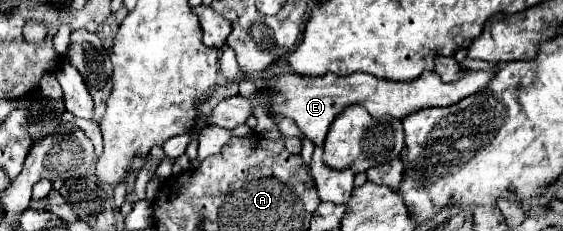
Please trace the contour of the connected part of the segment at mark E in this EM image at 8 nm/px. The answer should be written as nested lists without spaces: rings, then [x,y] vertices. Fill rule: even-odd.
[[[423,71],[423,75],[409,83],[395,83],[395,81],[383,81],[369,73],[353,73],[347,77],[341,75],[323,75],[323,77],[301,77],[293,73],[277,75],[269,81],[263,81],[261,91],[271,93],[265,101],[267,115],[273,115],[277,119],[287,117],[291,119],[301,133],[305,133],[313,145],[323,147],[323,141],[327,137],[327,131],[331,123],[339,117],[339,113],[349,105],[361,105],[369,111],[371,117],[391,115],[395,119],[403,119],[415,111],[427,109],[427,107],[449,107],[465,99],[467,95],[483,89],[487,81],[493,77],[495,71],[467,71],[465,77],[461,77],[455,83],[445,83],[439,79],[437,73]]]

